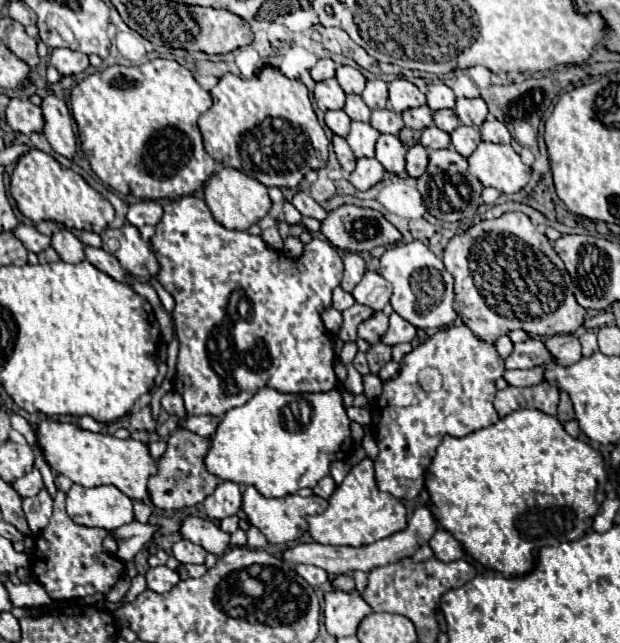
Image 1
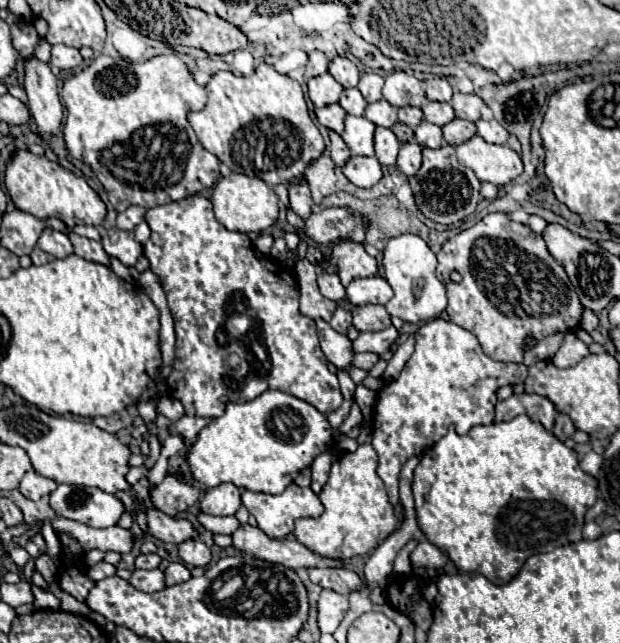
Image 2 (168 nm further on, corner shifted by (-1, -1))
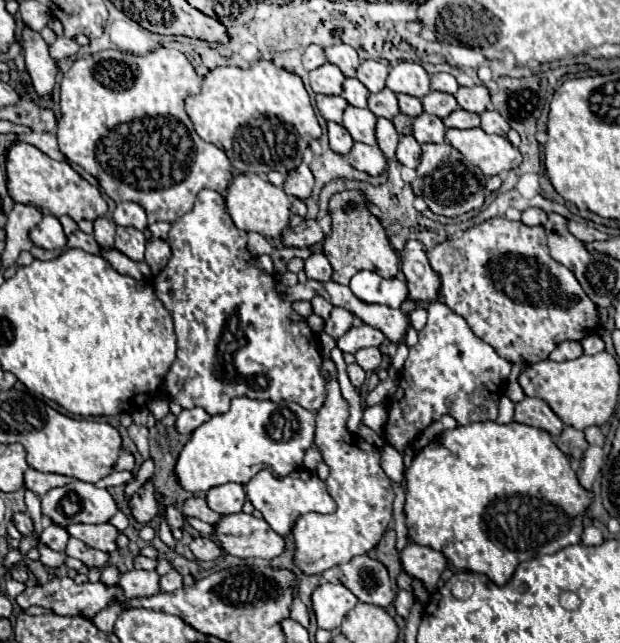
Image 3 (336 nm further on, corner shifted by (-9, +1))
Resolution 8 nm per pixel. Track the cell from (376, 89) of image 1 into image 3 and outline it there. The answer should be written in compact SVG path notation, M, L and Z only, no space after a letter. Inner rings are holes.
M368 59L358 67L356 77L366 85L370 93L380 93L386 87L386 73L388 73L388 65Z

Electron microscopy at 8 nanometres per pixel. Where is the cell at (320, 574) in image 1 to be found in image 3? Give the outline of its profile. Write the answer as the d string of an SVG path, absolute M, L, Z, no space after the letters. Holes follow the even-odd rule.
M368 555L354 557L342 565L334 565L324 571L322 577L328 583L342 583L362 603L388 607L396 597L396 593L392 593L392 583L386 567Z

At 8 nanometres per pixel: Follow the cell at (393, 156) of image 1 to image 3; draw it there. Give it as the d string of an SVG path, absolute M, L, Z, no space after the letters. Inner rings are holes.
M382 117L378 119L378 123L376 123L376 139L378 139L378 147L382 149L382 153L388 159L394 159L396 145L398 145L398 133L396 133L392 121L382 119Z

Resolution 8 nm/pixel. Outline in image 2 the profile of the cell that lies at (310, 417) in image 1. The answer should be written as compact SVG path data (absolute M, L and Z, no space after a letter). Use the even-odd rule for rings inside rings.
M268 389L248 403L228 403L226 413L212 419L192 443L184 461L202 487L210 489L220 483L234 483L240 489L282 493L314 457L334 445L334 433L328 419L310 403Z

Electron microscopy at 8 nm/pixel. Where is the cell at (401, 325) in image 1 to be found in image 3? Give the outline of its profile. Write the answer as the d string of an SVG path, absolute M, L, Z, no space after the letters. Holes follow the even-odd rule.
M362 325L362 327L352 327L346 335L342 335L338 339L338 349L342 353L356 353L358 349L366 349L366 347L380 347L386 341L384 333L370 327L370 325Z

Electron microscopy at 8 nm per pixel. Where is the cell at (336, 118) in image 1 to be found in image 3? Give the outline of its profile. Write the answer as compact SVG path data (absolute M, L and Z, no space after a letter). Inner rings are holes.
M316 95L316 105L318 105L322 117L326 121L334 121L334 123L342 121L342 113L348 107L344 97L334 97L334 95Z

